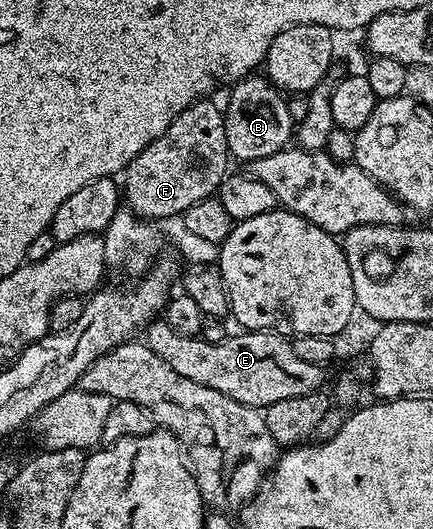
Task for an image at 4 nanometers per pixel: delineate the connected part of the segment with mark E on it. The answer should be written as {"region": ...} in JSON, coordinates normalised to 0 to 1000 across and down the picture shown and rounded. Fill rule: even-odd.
{"region":[[[360,601],[339,614],[335,622],[335,648],[344,654],[344,662],[353,662],[353,669],[363,669],[363,677],[372,677],[372,684],[383,684],[390,692],[400,692],[400,699],[409,699],[409,707],[418,707],[425,715],[439,715],[443,722],[464,722],[464,730],[483,730],[492,737],[501,737],[510,745],[520,745],[529,752],[538,752],[547,760],[559,764],[573,764],[577,771],[594,771],[612,775],[630,760],[649,760],[656,752],[686,752],[695,745],[714,745],[716,741],[739,739],[748,732],[746,728],[746,701],[751,701],[748,690],[727,688],[723,682],[707,682],[700,677],[691,677],[677,665],[674,645],[661,635],[649,635],[640,628],[582,628],[577,624],[561,624],[550,629],[527,633],[520,647],[473,647],[460,635],[413,635],[409,624],[400,624],[400,616],[386,612],[383,603]]]}

